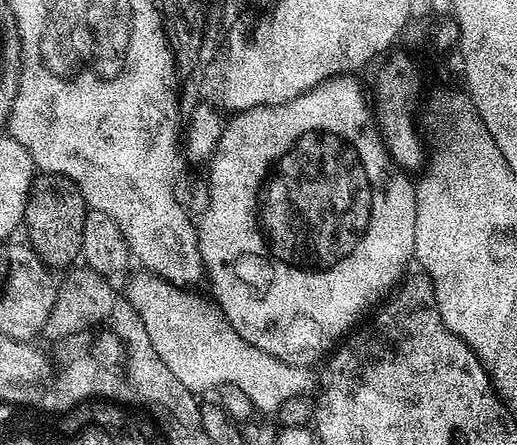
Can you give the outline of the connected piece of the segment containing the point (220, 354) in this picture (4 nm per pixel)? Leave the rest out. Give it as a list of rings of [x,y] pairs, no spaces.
[[[136,273],[131,278],[132,284],[128,287],[131,310],[140,314],[146,333],[150,333],[150,345],[154,345],[166,369],[170,369],[186,389],[201,393],[211,387],[233,386],[246,393],[255,410],[270,413],[276,413],[281,403],[291,397],[308,395],[315,390],[316,375],[311,368],[290,365],[250,345],[227,322],[216,323],[183,288],[152,275]]]

